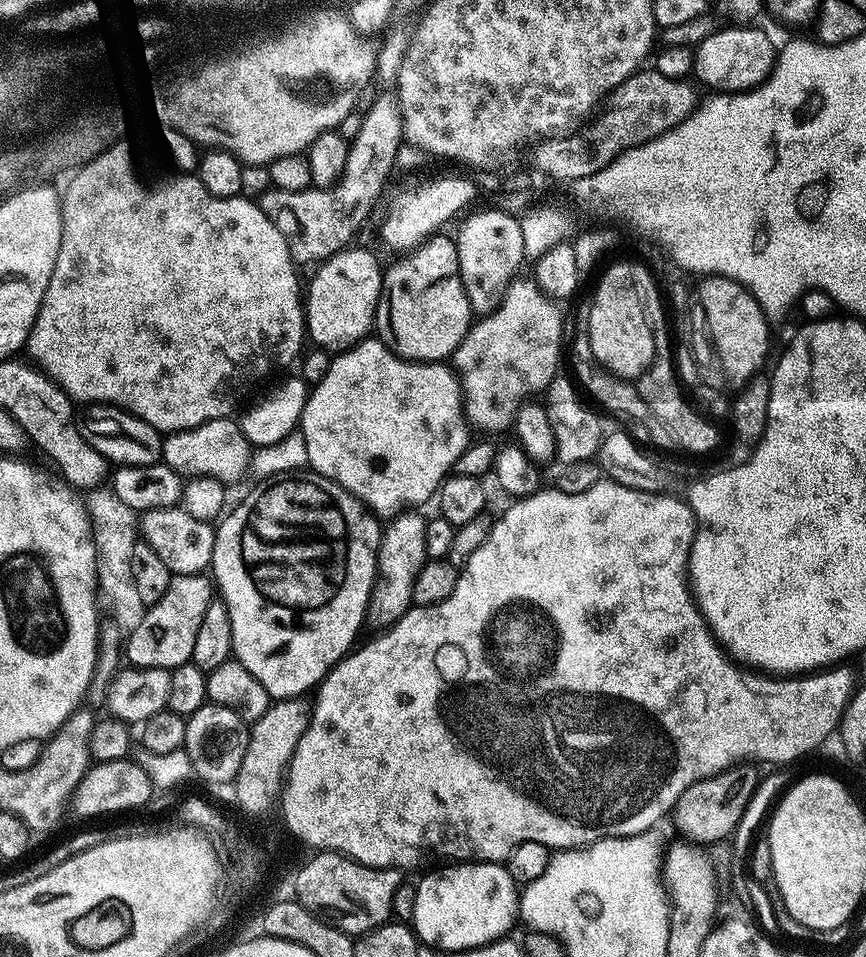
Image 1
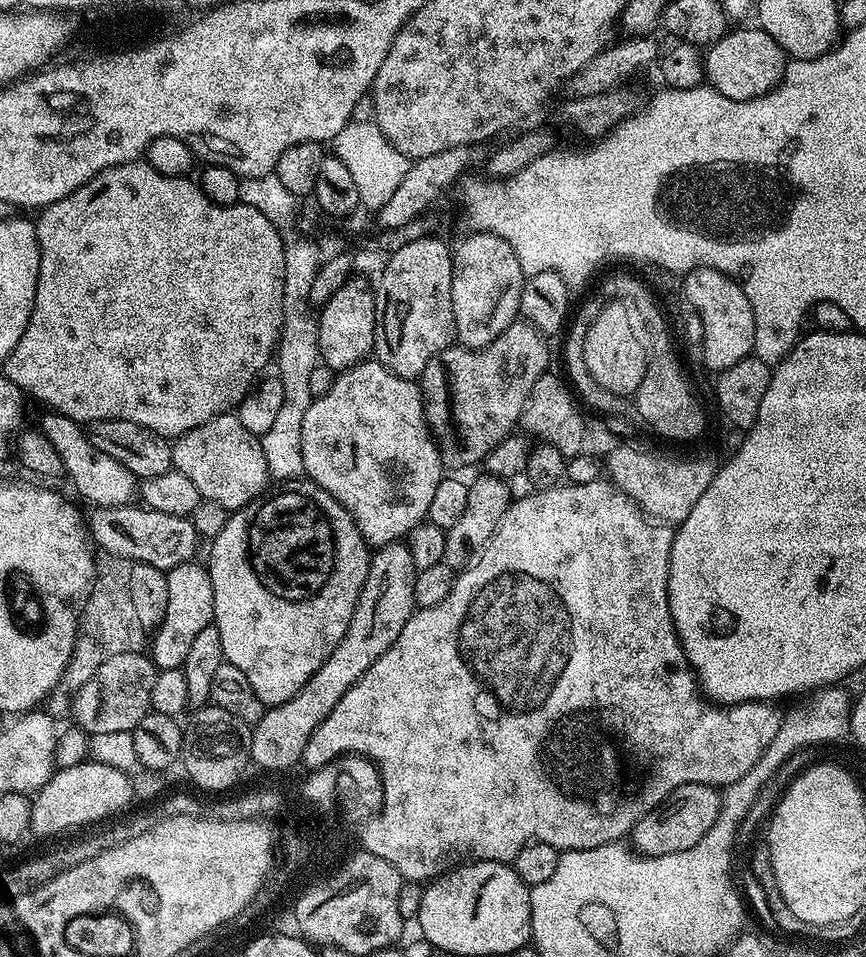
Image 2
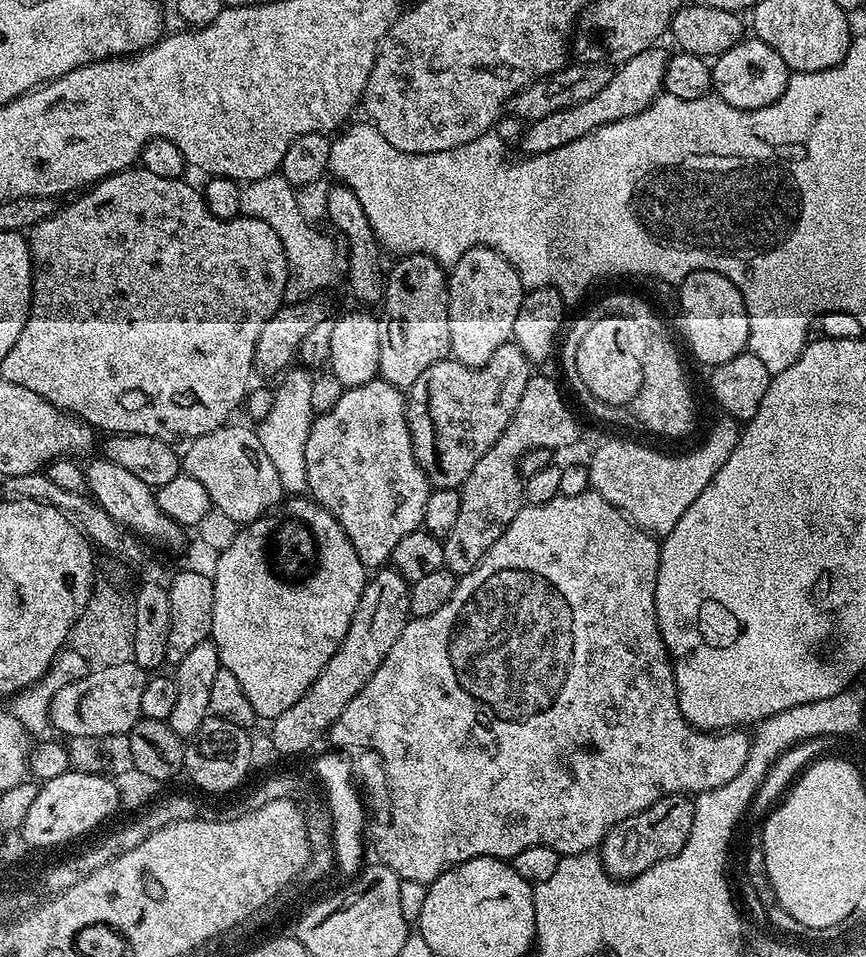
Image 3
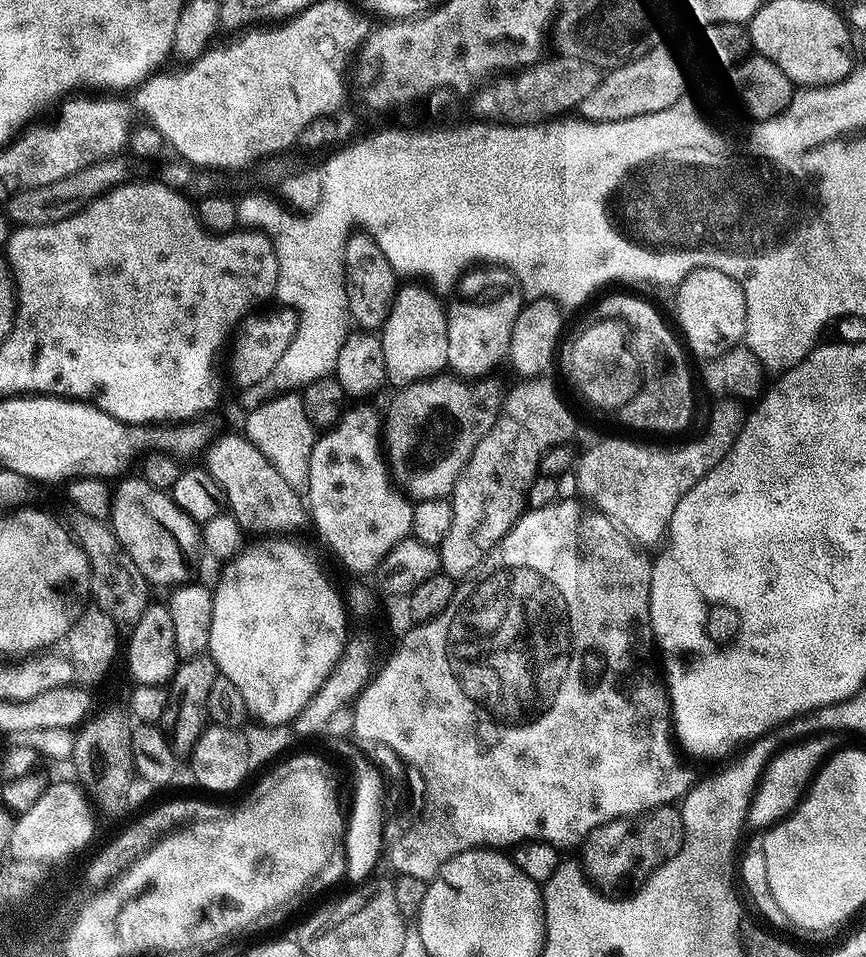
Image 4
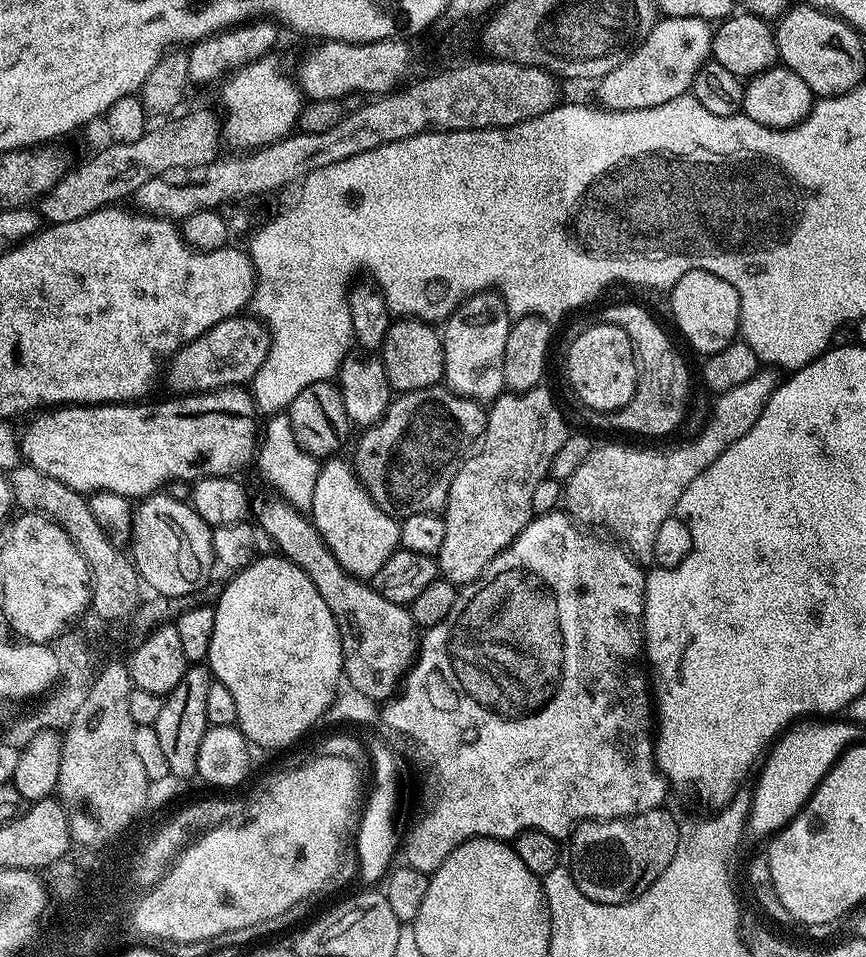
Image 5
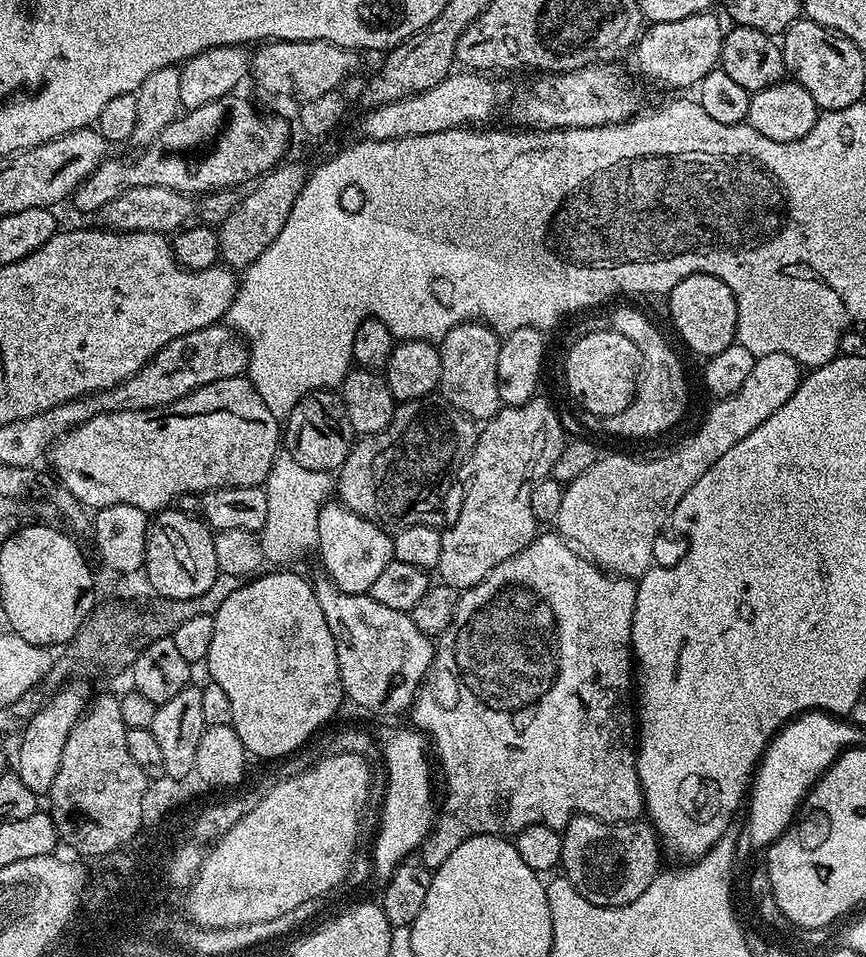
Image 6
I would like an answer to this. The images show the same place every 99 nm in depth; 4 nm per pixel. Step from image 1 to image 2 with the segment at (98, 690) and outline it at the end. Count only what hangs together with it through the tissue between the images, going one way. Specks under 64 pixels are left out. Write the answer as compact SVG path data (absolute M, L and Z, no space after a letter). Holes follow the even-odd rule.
M99 551L95 555L95 574L93 576L92 589L88 594L87 602L81 608L80 630L81 633L92 641L101 643L112 654L135 652L141 649L142 638L146 636L132 608L130 570L132 562L118 558L109 552Z

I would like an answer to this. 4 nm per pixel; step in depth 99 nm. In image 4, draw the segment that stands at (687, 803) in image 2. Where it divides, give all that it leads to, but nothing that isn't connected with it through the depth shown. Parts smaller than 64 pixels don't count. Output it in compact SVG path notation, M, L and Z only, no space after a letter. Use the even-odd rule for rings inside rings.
M679 807L651 808L639 816L611 820L595 828L584 840L582 867L588 883L606 896L631 894L665 864L684 841L684 827Z

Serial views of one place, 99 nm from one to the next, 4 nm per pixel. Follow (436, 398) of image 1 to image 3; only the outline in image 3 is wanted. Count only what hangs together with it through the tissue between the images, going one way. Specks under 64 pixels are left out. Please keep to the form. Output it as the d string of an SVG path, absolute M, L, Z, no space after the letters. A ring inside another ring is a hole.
M382 378L345 388L330 411L319 413L313 419L310 438L306 438L308 492L319 507L340 523L346 538L350 538L350 546L354 546L358 558L368 570L387 565L392 559L394 546L398 546L406 534L417 531L424 522L430 485L412 449L405 403L405 393Z

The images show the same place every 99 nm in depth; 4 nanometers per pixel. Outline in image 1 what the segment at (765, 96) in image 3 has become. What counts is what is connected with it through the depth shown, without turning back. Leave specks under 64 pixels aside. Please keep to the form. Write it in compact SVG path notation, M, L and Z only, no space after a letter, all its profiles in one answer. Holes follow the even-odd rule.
M759 26L725 27L711 32L701 44L695 45L695 75L700 75L701 82L709 84L712 90L719 90L724 94L729 92L747 92L750 88L757 88L772 73L772 68L776 64L777 45L775 43L772 45L771 38L762 29L758 28Z

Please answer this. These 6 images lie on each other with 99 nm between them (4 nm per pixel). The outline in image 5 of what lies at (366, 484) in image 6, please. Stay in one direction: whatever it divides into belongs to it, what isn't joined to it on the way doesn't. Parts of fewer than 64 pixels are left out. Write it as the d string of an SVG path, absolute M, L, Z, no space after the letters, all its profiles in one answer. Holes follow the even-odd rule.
M447 387L423 388L397 395L377 424L365 427L356 444L354 467L370 498L382 511L397 518L423 512L439 513L448 502L448 491L460 465L483 437L488 421L485 405L478 400L449 392Z

